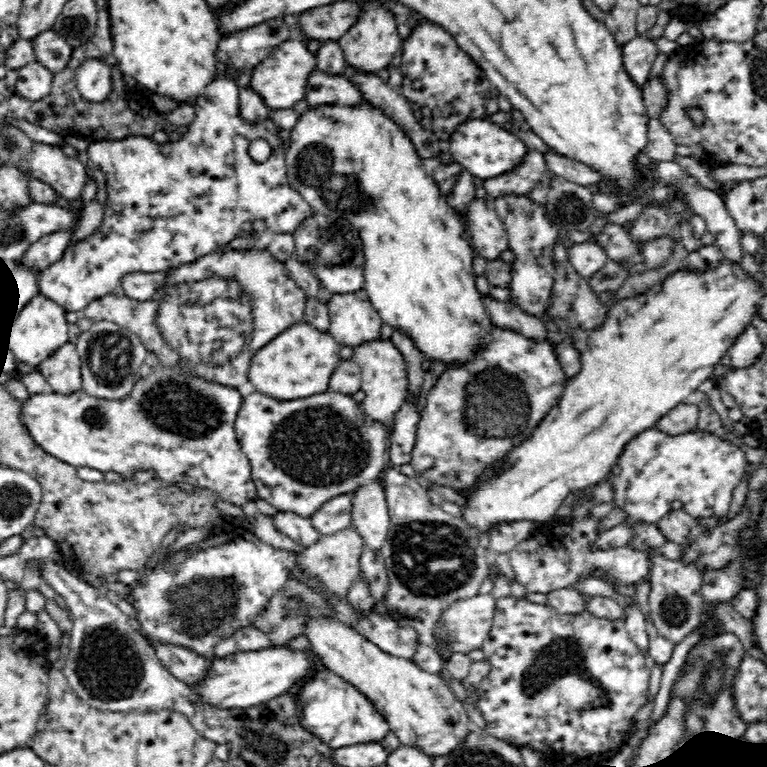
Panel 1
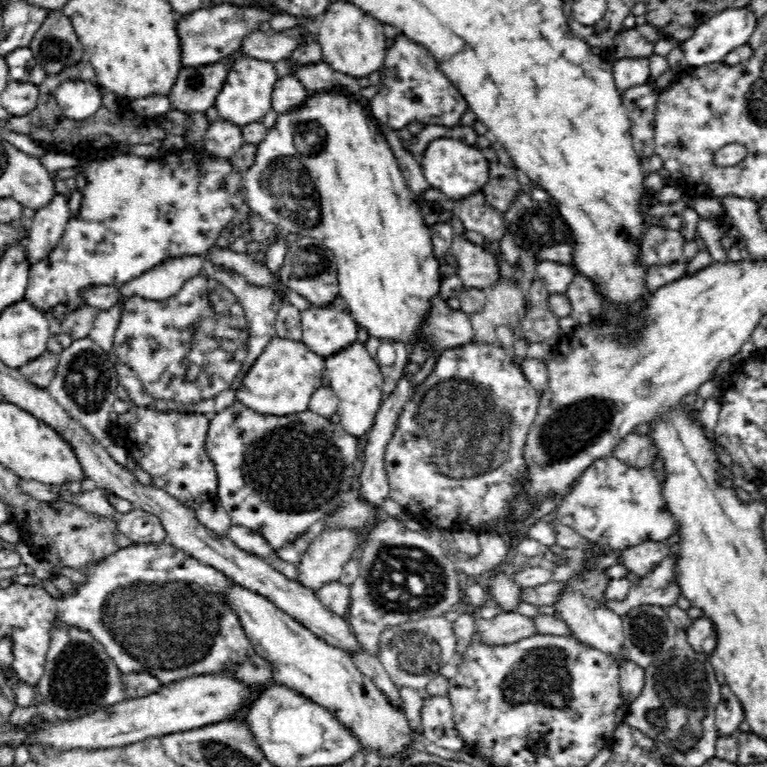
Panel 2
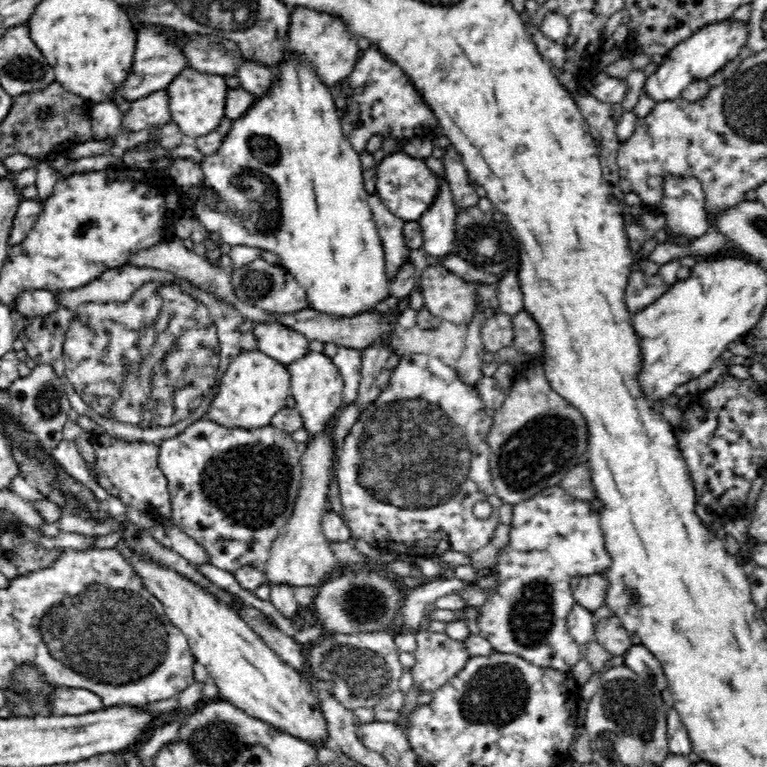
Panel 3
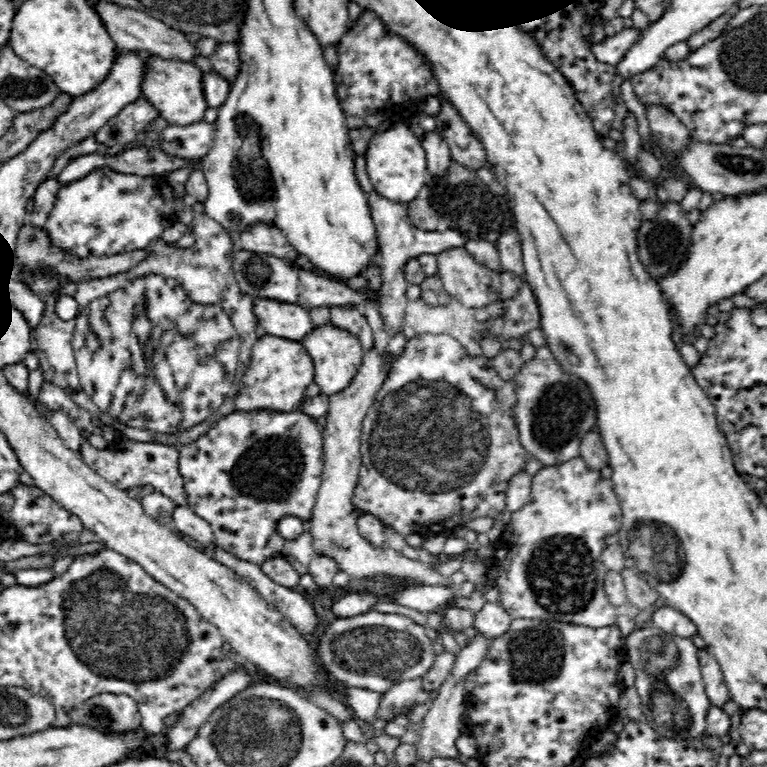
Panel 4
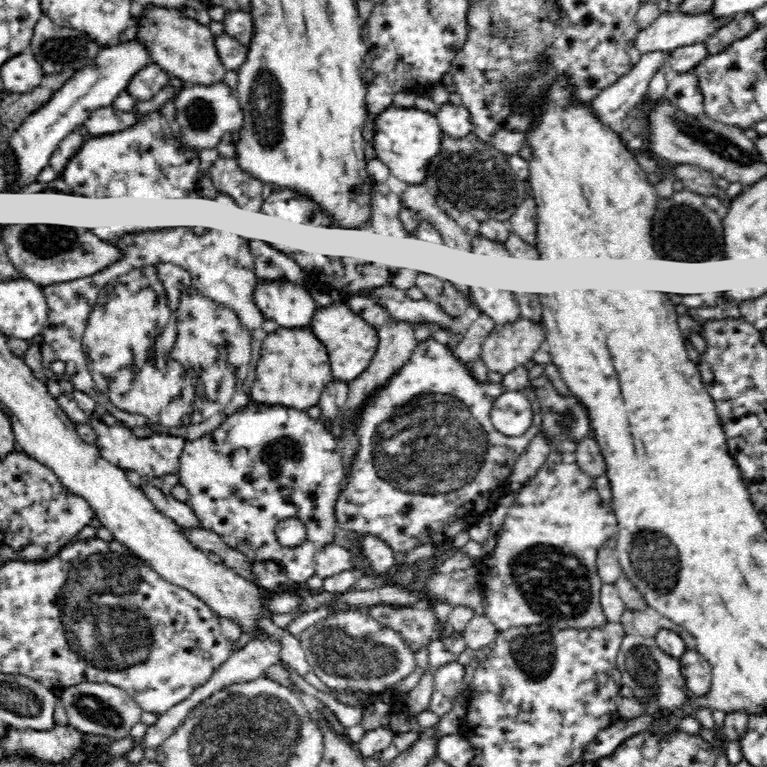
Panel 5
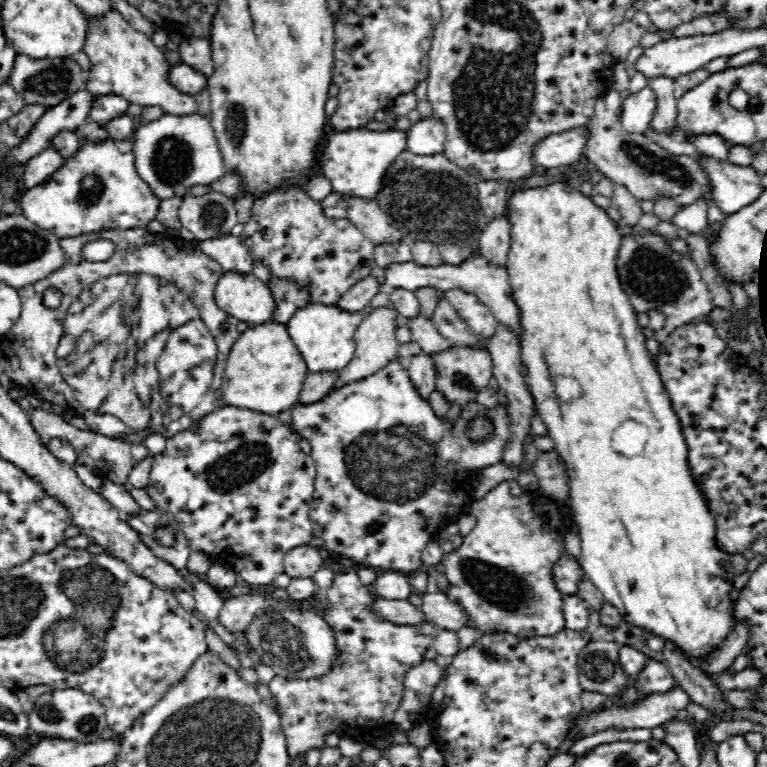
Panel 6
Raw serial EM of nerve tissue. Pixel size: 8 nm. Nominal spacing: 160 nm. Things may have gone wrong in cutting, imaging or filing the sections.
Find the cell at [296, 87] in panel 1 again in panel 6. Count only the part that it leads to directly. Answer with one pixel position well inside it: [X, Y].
[123, 62]

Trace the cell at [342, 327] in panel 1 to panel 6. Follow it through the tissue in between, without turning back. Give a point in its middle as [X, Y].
[243, 295]

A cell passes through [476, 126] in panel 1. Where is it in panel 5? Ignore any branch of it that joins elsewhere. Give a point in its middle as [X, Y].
[405, 139]

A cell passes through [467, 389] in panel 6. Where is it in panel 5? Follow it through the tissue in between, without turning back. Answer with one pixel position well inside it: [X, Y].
[511, 346]

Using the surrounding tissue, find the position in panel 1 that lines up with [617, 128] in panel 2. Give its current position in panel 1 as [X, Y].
[634, 103]

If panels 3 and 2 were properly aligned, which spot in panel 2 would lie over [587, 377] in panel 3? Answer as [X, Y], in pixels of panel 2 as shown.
[624, 350]

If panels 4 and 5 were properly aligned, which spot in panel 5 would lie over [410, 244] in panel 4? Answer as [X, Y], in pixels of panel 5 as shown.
[432, 225]

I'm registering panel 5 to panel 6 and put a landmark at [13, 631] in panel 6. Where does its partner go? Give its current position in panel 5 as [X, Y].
[43, 625]

